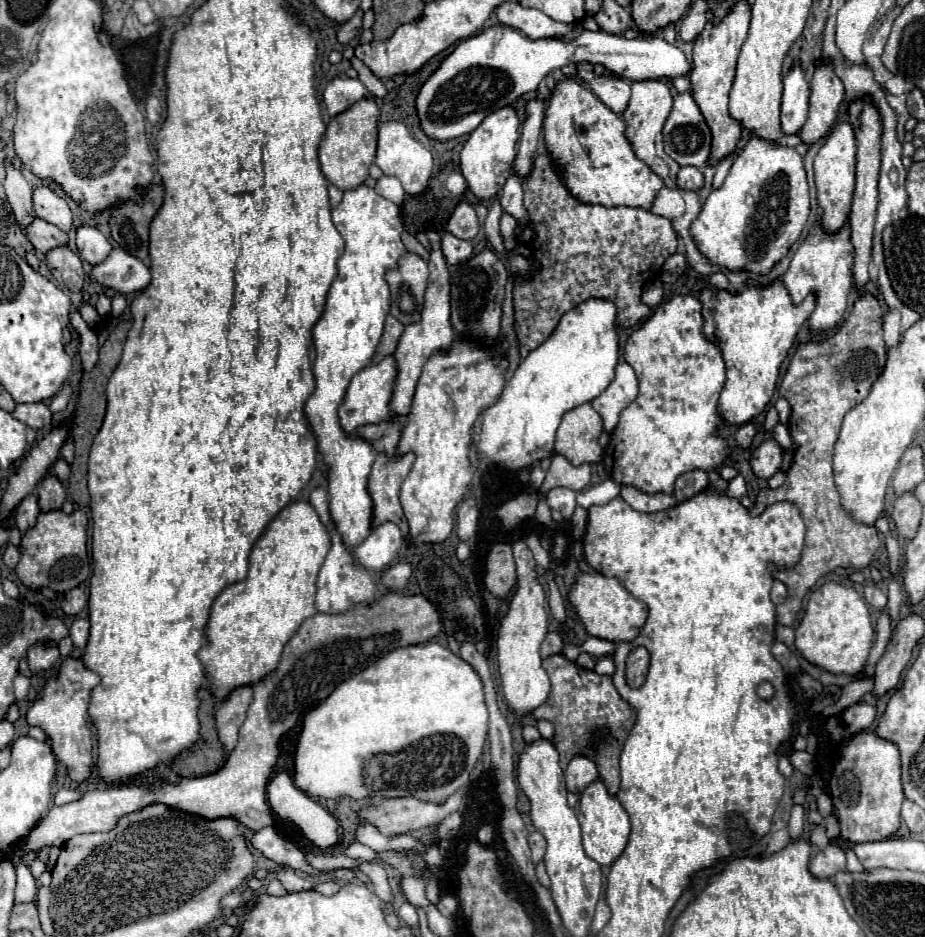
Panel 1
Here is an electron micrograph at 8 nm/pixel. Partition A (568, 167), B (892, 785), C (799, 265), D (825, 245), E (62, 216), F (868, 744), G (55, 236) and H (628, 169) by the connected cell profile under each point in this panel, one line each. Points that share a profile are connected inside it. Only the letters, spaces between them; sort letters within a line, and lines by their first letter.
A H
B F
C D
E
G

